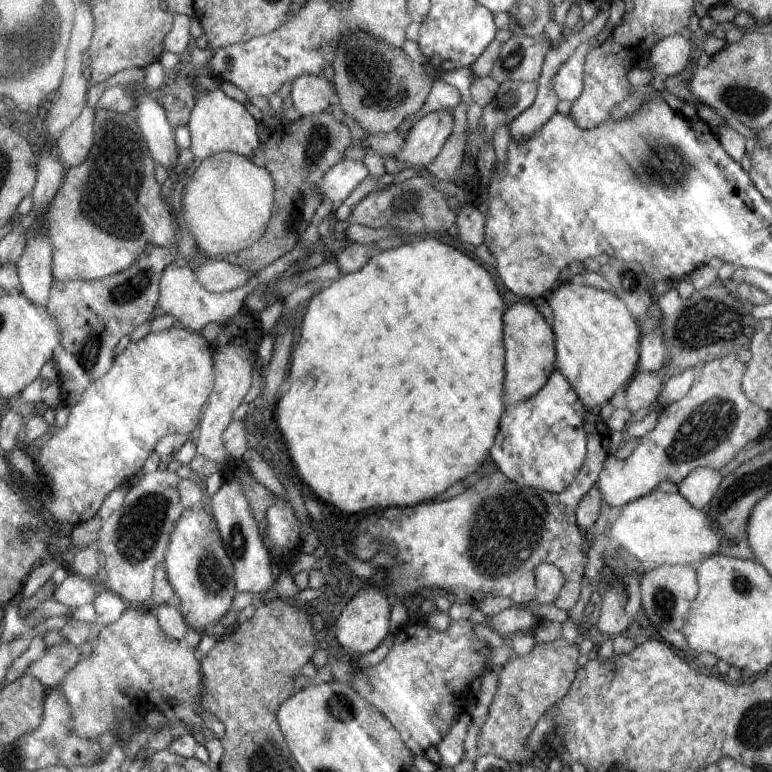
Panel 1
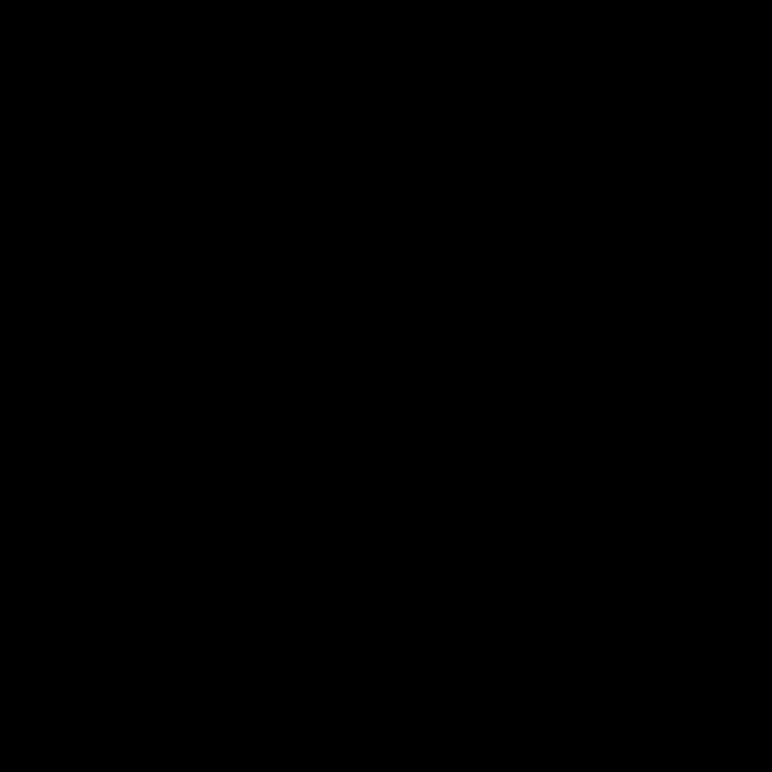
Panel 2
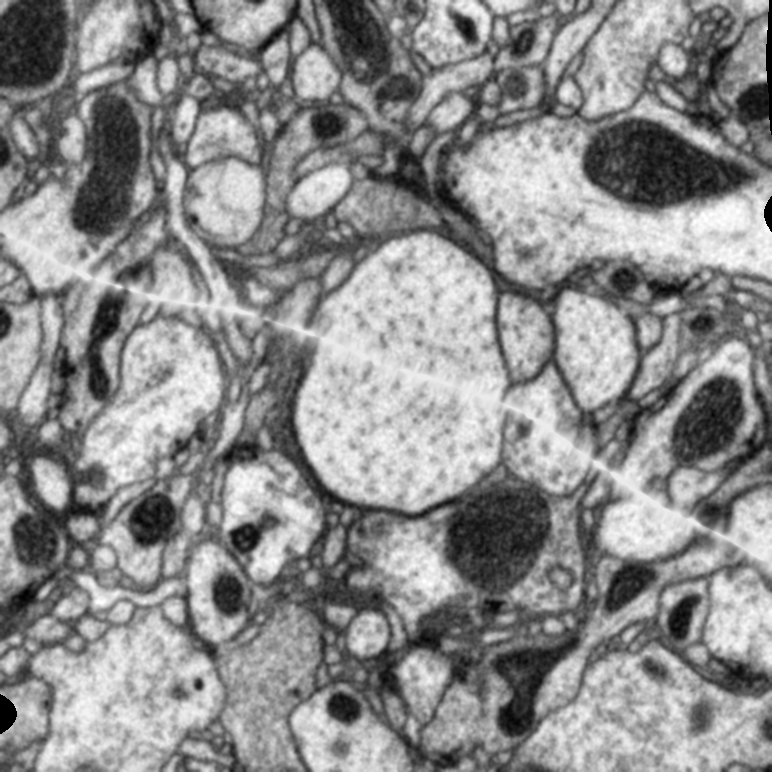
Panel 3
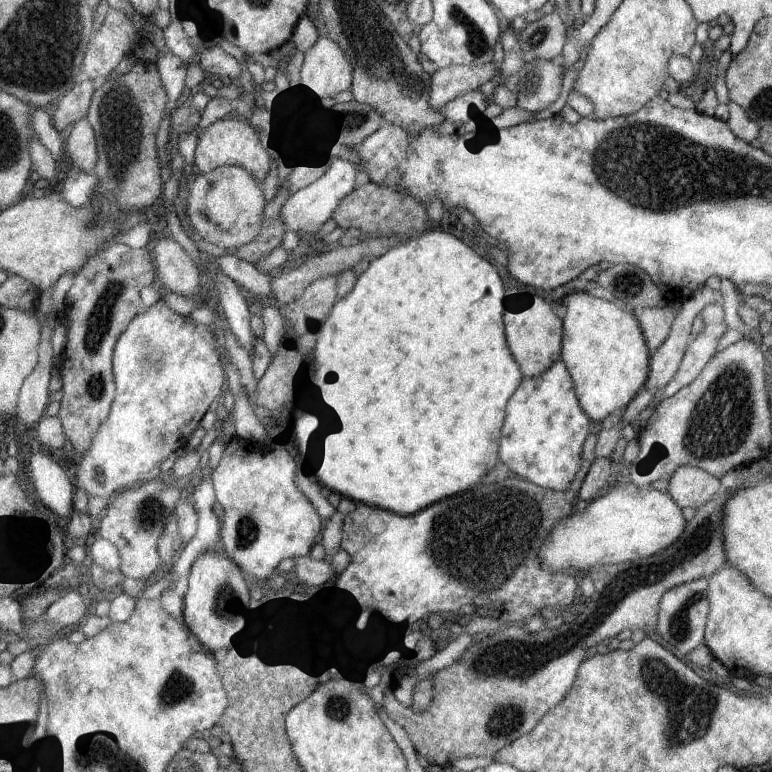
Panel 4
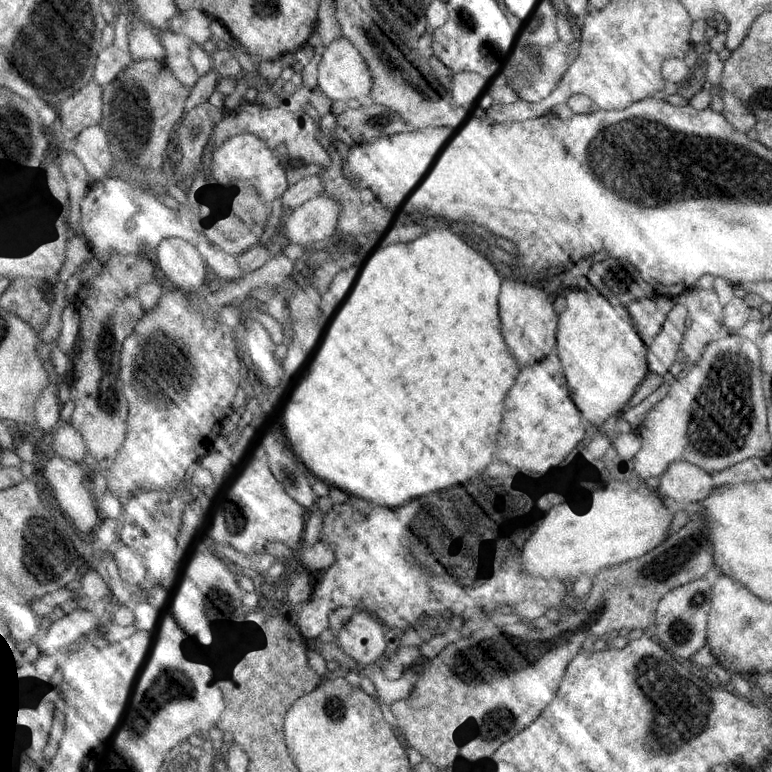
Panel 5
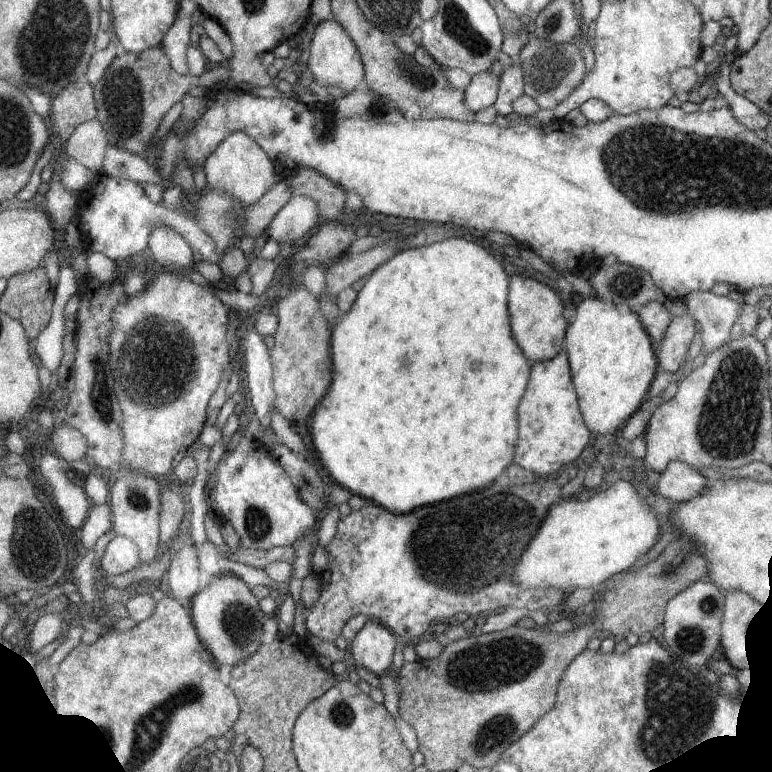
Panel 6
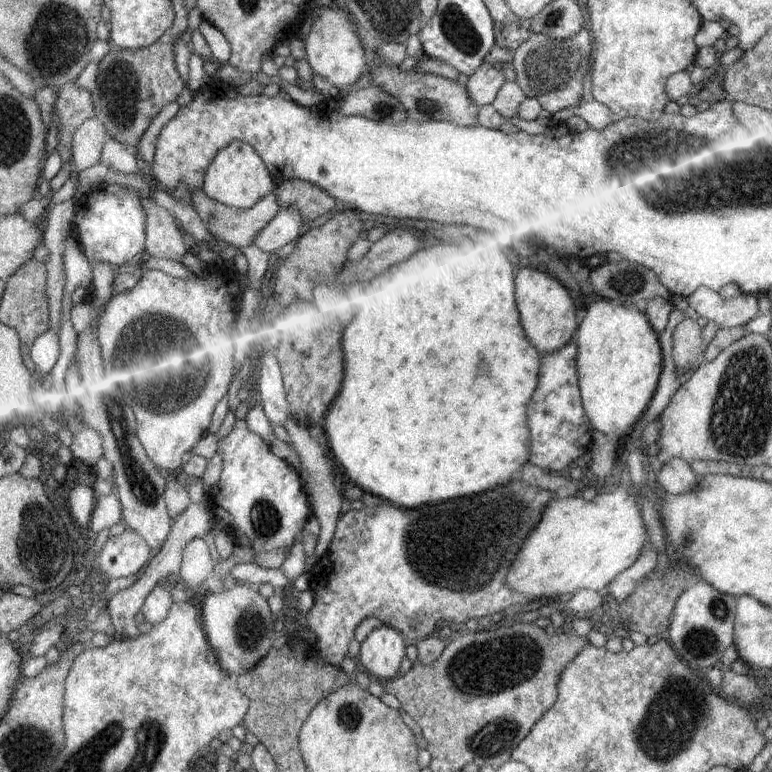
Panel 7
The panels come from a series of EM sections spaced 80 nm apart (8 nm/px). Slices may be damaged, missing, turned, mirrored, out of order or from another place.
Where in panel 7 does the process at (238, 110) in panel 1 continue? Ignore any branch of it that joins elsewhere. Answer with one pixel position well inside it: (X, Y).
(238, 177)

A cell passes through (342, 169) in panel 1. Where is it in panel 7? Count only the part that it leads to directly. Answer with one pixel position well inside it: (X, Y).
(287, 225)

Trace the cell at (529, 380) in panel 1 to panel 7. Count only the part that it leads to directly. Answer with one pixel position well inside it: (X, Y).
(547, 314)

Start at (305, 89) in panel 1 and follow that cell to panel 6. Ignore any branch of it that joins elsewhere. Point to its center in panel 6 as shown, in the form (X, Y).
(335, 60)

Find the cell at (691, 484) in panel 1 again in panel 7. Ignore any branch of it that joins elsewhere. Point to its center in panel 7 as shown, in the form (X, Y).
(676, 477)

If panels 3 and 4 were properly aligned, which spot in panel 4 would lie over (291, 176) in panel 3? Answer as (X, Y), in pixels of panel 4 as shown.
(297, 178)

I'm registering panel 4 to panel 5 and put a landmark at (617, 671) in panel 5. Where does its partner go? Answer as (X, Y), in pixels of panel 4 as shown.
(622, 674)

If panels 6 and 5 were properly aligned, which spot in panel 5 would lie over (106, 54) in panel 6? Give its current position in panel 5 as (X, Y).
(114, 58)

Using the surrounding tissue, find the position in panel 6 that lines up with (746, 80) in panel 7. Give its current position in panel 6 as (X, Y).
(751, 78)

